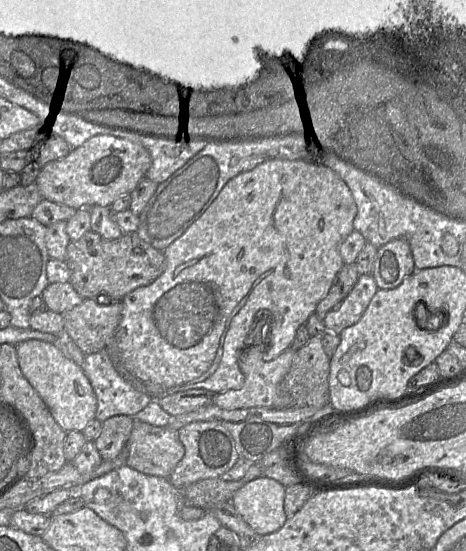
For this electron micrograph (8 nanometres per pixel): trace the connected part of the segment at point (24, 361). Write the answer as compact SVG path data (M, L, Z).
M29 339L16 345L20 369L66 432L80 431L95 419L97 398L82 367L66 358L52 343Z

